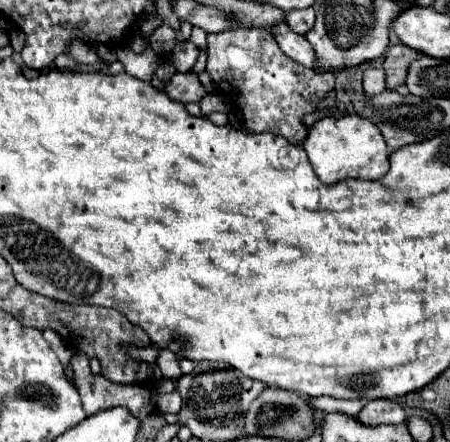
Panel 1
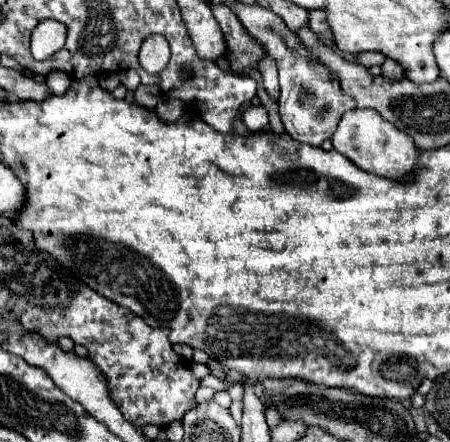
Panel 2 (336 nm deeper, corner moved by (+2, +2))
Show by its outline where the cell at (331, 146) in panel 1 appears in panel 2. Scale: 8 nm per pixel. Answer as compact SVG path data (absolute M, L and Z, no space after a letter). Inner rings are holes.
M371 110L345 112L331 140L337 152L347 156L353 164L357 164L361 170L369 174L399 180L399 182L405 182L405 178L411 182L411 178L415 176L419 150L415 148L411 136L407 136L405 132L399 132L393 124L383 120L377 112L371 112Z

